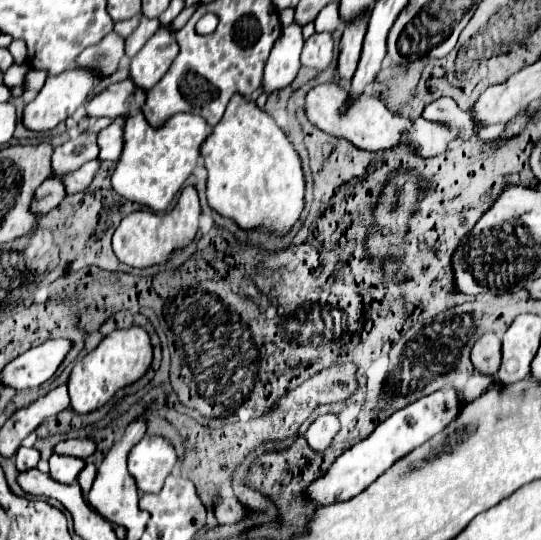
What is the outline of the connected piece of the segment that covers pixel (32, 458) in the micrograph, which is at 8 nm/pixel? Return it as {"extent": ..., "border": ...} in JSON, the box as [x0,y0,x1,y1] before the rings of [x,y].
{"extent":[16,447,40,471],"border":[[[20,447],[18,453],[16,453],[16,467],[18,467],[18,471],[32,469],[32,467],[36,467],[38,459],[40,459],[38,449],[34,449],[34,447]]]}

